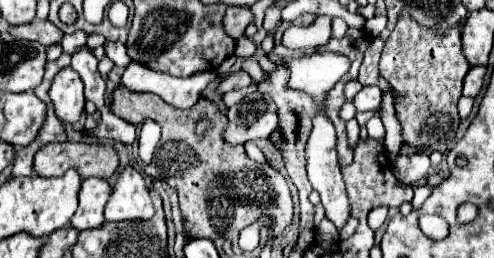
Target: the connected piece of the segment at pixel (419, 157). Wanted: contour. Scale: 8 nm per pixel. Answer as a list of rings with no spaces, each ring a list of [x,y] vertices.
[[[414,152],[408,156],[400,156],[394,164],[394,176],[404,184],[416,184],[426,176],[430,168],[430,158],[424,152]]]

